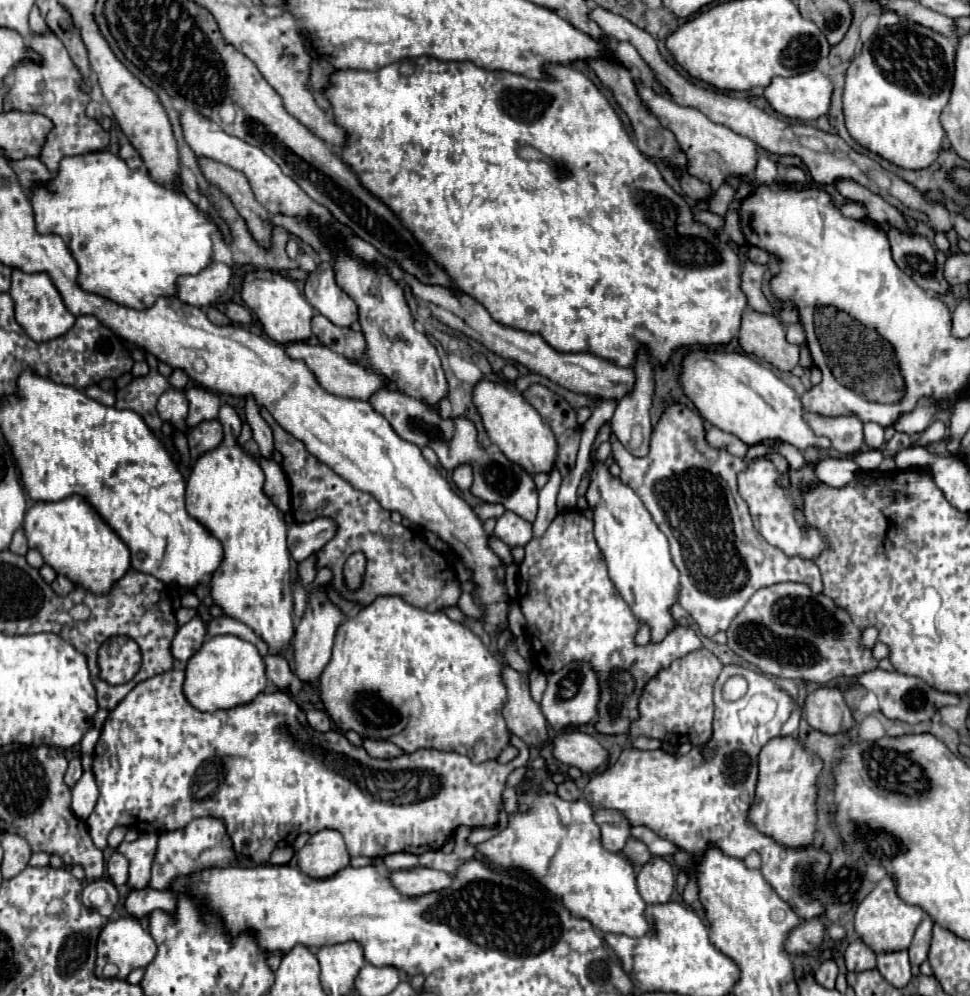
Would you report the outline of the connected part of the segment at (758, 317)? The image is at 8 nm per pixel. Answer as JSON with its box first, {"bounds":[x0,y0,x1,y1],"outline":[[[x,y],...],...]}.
{"bounds":[739,309,801,371],"outline":[[[747,309],[741,321],[739,343],[747,355],[765,359],[781,371],[793,371],[799,363],[801,347],[785,339],[785,327],[777,317]]]}

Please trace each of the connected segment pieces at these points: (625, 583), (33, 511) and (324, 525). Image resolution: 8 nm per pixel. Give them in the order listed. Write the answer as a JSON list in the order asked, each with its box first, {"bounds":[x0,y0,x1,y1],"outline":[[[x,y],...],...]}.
[{"bounds":[585,457,679,641],"outline":[[[591,457],[585,499],[595,515],[595,539],[607,561],[611,581],[615,583],[621,597],[629,603],[631,611],[643,623],[651,625],[651,639],[661,641],[665,633],[675,627],[671,605],[679,595],[679,571],[671,561],[667,537],[659,531],[637,493],[619,477],[611,475],[609,467],[597,457]]]},{"bounds":[25,495,131,593],"outline":[[[77,495],[57,503],[35,503],[25,515],[25,533],[29,547],[39,551],[47,565],[91,593],[109,593],[131,567],[131,553],[127,545]]]},{"bounds":[287,517,335,561],"outline":[[[319,517],[311,523],[293,523],[289,527],[287,545],[295,561],[305,561],[319,551],[335,535],[335,523],[327,517]]]}]

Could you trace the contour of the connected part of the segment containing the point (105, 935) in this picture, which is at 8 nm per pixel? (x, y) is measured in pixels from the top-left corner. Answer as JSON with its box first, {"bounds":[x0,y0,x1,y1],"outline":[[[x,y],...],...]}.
{"bounds":[95,917,157,979],"outline":[[[119,917],[115,921],[107,921],[105,927],[101,929],[99,933],[99,939],[97,939],[97,963],[95,963],[95,975],[97,977],[103,977],[103,967],[105,963],[115,963],[119,967],[119,973],[117,973],[117,979],[127,979],[127,975],[133,971],[133,969],[139,969],[139,967],[147,967],[153,957],[157,953],[157,945],[153,941],[153,937],[149,935],[149,931],[143,929],[143,925],[139,923],[139,919],[135,917]]]}

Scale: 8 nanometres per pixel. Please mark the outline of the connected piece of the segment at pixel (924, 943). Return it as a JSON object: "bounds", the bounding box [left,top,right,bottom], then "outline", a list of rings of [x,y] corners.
{"bounds":[909,915,933,965],"outline":[[[925,915],[923,921],[921,921],[921,925],[917,927],[913,943],[909,947],[909,957],[911,957],[913,965],[921,965],[927,959],[929,943],[931,943],[931,929],[933,929],[933,921],[931,921],[929,915]]]}

